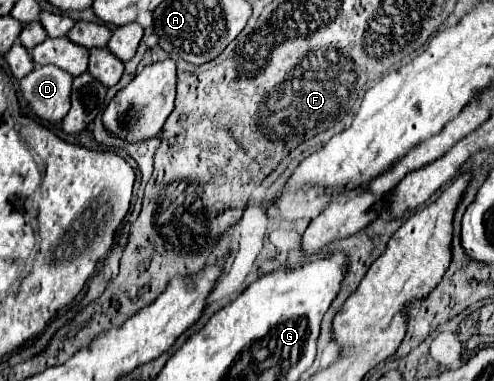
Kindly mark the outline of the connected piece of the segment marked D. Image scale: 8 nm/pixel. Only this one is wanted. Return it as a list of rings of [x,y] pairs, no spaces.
[[[34,67],[20,81],[24,99],[28,101],[32,115],[40,121],[60,123],[70,109],[72,79],[74,77],[68,75],[68,71],[60,71],[60,67]]]

